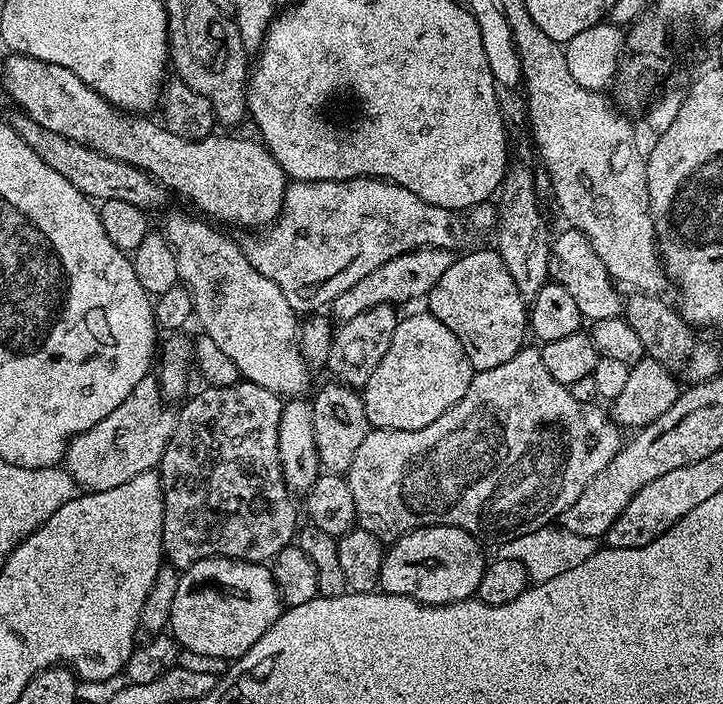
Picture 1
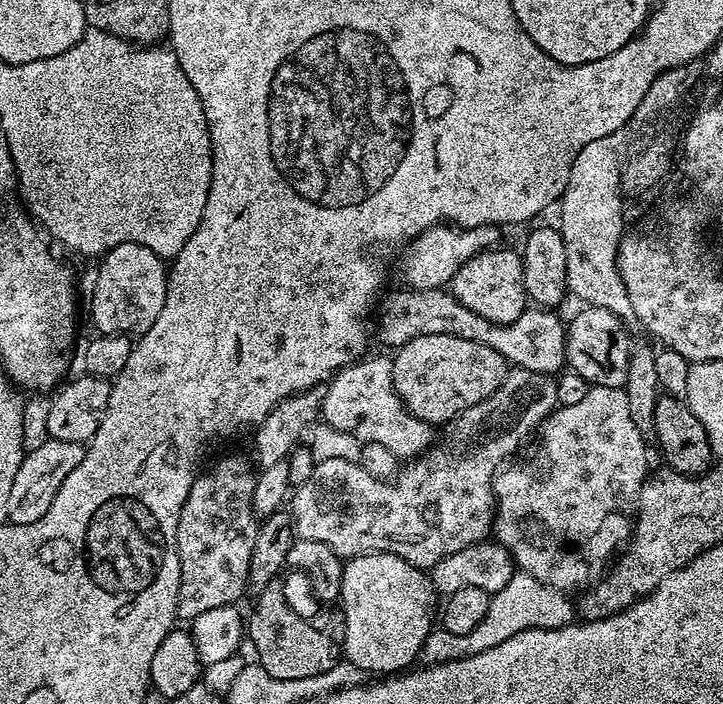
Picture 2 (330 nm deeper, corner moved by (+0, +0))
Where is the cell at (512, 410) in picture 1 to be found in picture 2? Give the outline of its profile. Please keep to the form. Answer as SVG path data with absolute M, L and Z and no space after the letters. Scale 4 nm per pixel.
M513 367L508 375L505 376L502 386L498 386L498 390L494 390L494 394L490 394L490 398L486 398L482 402L470 406L465 412L460 413L453 420L449 420L443 429L443 432L445 431L444 441L441 444L440 441L433 443L427 452L409 459L399 469L398 475L393 480L375 477L374 474L368 473L360 463L348 461L346 458L330 458L329 461L317 463L314 474L310 474L308 481L295 489L294 495L290 500L290 505L292 504L292 508L290 507L290 515L297 537L301 540L309 540L310 542L326 542L326 546L330 546L330 550L334 550L342 558L363 556L366 552L389 552L395 556L402 557L406 562L413 564L415 568L431 570L438 562L442 562L442 558L450 558L450 554L458 554L458 550L466 550L466 546L481 543L487 537L484 535L487 532L489 535L493 531L494 517L496 514L496 493L494 491L496 473L501 471L515 457L512 455L519 450L520 443L535 428L537 431L543 425L544 421L556 411L557 407L556 381L549 373Z

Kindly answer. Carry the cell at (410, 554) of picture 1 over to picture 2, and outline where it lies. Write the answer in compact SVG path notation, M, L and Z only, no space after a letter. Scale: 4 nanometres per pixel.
M366 552L363 556L351 557L345 563L338 604L344 607L344 652L348 655L345 656L347 663L358 666L366 674L399 674L417 663L422 646L432 633L434 617L438 612L438 593L425 569L415 568L402 557L389 552Z

